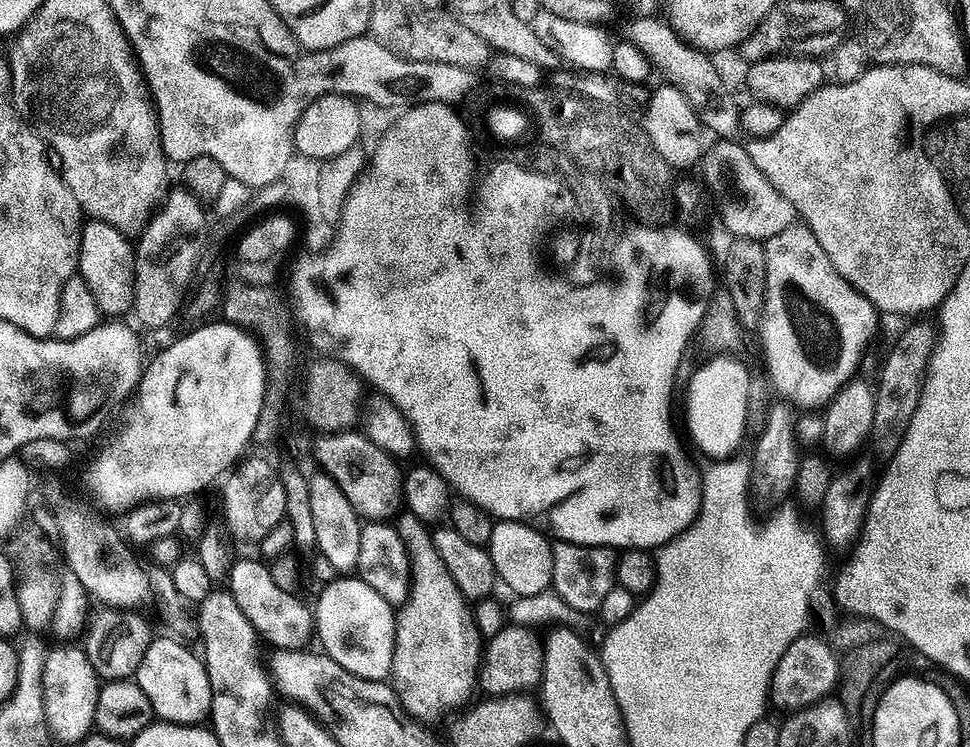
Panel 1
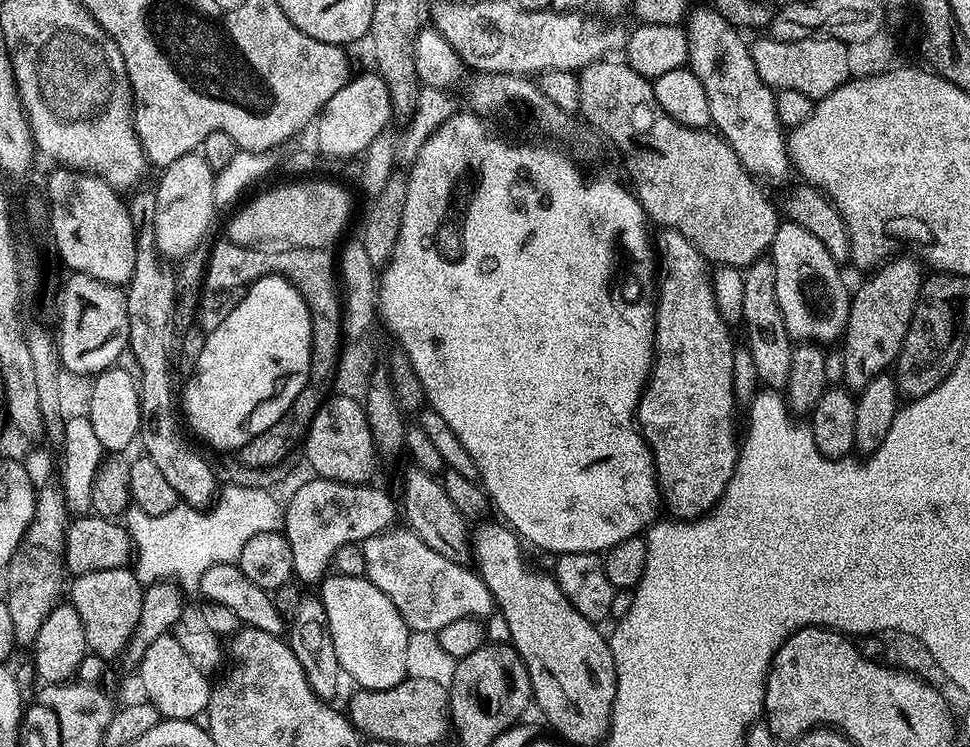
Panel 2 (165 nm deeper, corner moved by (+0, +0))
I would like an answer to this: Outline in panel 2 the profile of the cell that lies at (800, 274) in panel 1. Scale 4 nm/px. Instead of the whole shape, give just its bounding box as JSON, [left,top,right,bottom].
[770,222,850,346]

